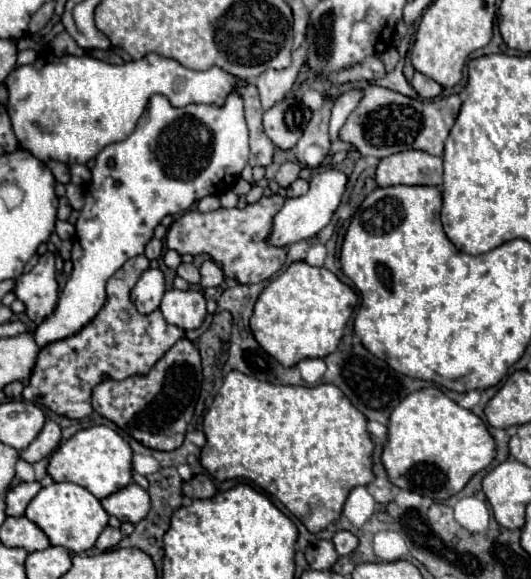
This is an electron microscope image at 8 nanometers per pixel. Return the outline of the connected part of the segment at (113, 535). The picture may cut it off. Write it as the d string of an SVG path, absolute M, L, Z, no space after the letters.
M107 525L107 527L103 529L103 533L99 535L95 547L97 547L99 551L109 551L109 549L113 549L119 541L121 541L121 531L115 529L115 527L109 527L109 525Z

